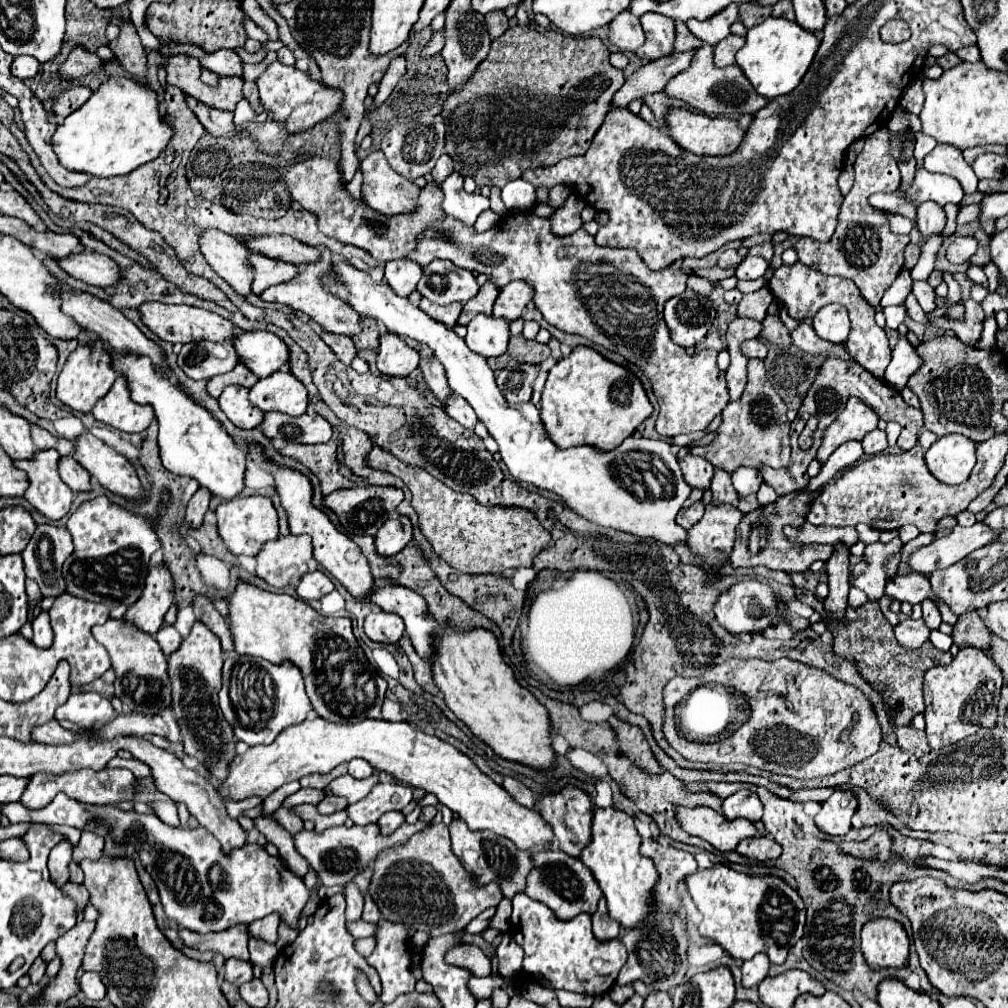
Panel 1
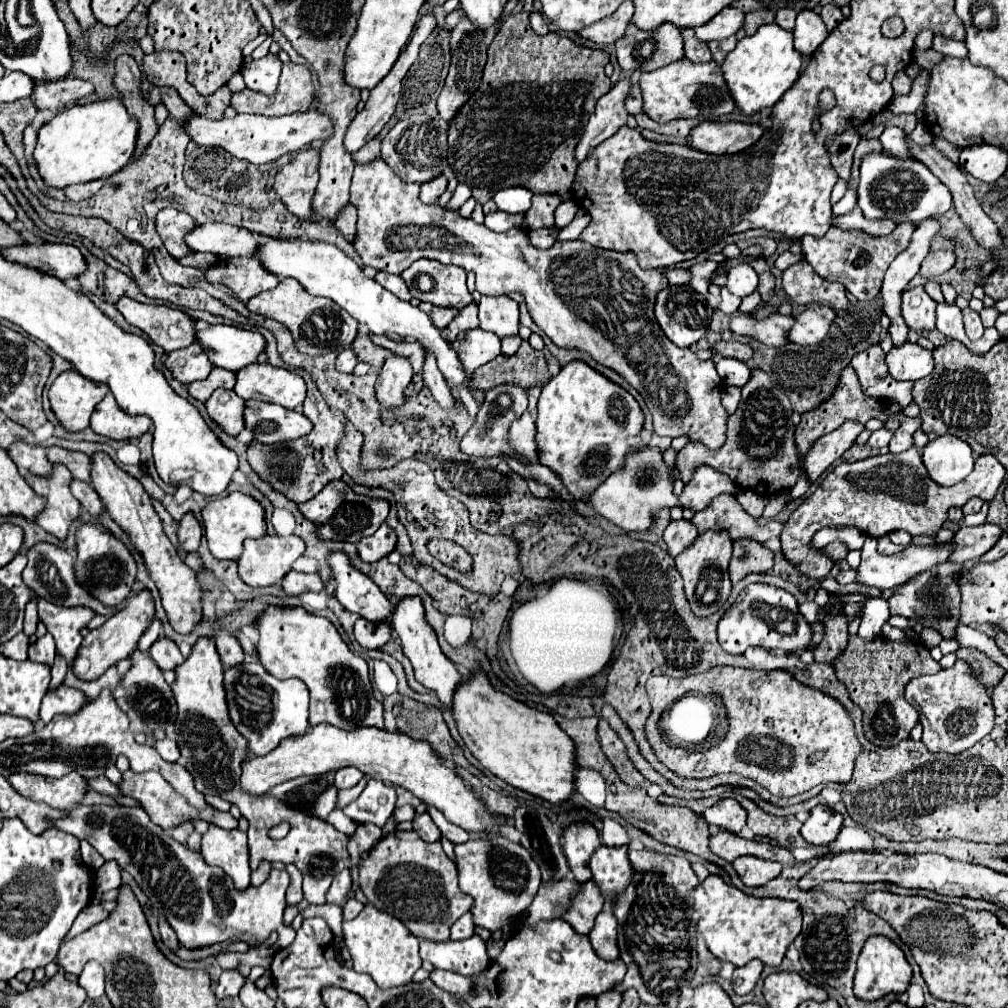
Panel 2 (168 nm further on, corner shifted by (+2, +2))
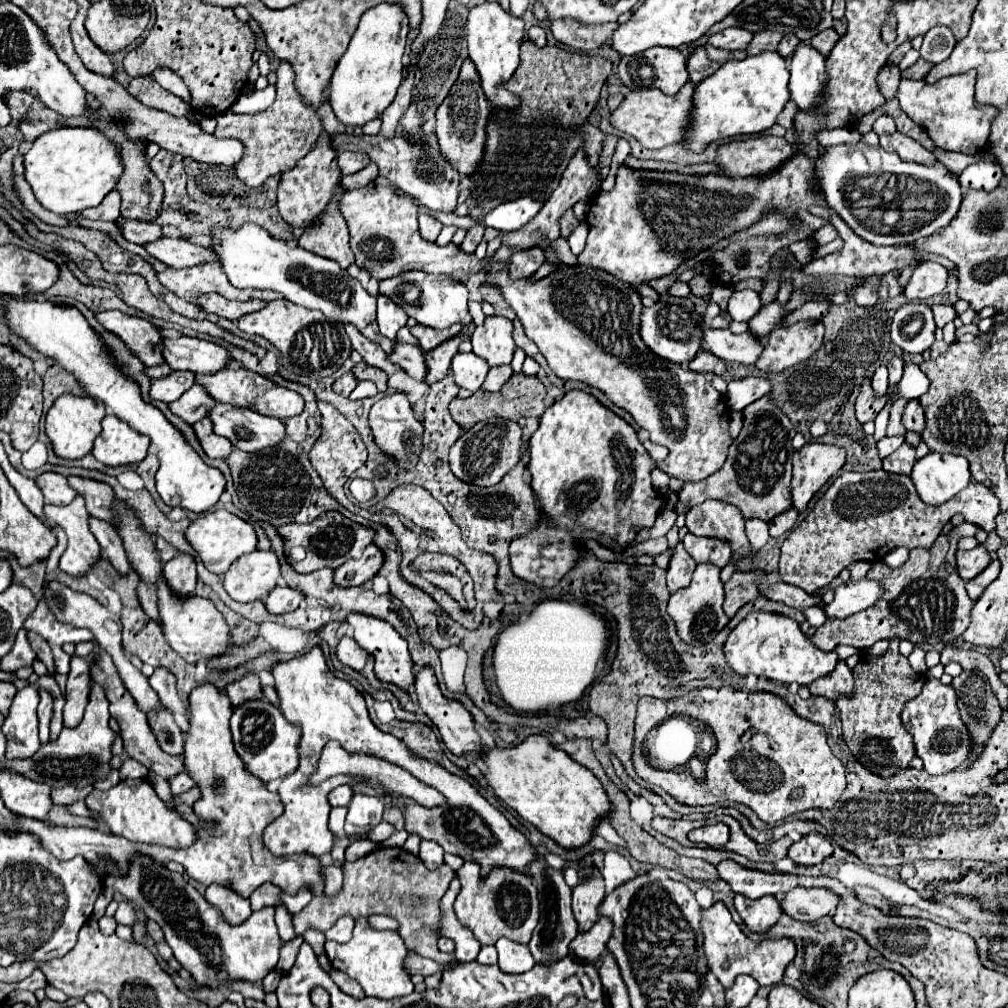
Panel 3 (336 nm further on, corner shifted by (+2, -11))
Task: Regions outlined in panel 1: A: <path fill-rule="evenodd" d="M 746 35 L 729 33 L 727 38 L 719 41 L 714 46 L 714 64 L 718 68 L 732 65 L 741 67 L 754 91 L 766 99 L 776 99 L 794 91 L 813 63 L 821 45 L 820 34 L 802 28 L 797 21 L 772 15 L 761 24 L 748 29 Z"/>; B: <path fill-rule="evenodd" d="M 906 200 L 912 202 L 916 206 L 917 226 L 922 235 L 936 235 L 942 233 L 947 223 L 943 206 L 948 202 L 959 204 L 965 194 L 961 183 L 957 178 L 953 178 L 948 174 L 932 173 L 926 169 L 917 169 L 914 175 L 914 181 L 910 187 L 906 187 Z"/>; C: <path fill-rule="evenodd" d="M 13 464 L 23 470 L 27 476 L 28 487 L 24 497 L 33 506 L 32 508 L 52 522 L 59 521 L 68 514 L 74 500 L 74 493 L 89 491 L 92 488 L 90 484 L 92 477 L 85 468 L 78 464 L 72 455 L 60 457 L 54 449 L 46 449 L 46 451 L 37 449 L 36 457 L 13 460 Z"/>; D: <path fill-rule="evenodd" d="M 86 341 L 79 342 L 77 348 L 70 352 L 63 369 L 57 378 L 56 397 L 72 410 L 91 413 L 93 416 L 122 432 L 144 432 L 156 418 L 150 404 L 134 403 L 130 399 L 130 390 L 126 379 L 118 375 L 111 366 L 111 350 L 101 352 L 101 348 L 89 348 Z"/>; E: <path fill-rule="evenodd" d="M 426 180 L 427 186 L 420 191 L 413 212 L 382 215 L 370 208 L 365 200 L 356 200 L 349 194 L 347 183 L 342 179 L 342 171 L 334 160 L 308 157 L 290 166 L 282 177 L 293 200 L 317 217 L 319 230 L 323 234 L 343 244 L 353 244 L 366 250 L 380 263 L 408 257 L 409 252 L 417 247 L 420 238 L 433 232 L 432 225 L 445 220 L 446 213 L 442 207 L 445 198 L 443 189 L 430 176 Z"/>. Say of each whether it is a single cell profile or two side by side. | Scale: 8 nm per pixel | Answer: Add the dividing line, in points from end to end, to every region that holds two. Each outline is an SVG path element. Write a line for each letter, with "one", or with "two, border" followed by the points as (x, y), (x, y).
A: two, border (746, 37), (744, 43), (735, 54), (736, 64)
B: two, border (917, 205), (927, 199), (932, 199), (942, 207)
C: two, border (60, 457), (57, 461), (58, 475), (73, 493)
D: two, border (118, 375), (106, 394), (92, 406), (91, 411)
E: one

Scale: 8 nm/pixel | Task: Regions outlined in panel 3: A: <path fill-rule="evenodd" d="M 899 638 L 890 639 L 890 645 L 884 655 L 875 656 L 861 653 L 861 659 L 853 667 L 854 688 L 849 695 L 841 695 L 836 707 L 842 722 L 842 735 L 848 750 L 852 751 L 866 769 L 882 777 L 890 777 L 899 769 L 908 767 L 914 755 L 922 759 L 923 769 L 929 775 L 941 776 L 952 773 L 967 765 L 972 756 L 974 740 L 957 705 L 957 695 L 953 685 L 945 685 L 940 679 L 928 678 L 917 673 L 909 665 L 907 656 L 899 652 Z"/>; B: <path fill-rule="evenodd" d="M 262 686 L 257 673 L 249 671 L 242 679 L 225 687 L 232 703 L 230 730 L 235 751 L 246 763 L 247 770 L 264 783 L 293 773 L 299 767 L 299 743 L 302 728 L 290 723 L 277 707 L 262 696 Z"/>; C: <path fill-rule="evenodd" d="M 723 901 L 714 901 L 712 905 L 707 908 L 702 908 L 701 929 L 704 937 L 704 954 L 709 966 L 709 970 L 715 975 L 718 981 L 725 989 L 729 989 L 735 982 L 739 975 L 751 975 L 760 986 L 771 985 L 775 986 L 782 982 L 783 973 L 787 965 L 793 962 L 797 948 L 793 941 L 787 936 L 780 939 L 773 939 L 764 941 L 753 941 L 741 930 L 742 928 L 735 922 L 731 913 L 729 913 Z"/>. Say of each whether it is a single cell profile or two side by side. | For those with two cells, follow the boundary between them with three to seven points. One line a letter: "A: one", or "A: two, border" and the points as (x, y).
A: two, border (928, 678), (920, 692), (904, 704), (900, 713), (902, 726), (912, 736), (916, 754)
B: two, border (261, 696), (236, 703), (232, 706)
C: one

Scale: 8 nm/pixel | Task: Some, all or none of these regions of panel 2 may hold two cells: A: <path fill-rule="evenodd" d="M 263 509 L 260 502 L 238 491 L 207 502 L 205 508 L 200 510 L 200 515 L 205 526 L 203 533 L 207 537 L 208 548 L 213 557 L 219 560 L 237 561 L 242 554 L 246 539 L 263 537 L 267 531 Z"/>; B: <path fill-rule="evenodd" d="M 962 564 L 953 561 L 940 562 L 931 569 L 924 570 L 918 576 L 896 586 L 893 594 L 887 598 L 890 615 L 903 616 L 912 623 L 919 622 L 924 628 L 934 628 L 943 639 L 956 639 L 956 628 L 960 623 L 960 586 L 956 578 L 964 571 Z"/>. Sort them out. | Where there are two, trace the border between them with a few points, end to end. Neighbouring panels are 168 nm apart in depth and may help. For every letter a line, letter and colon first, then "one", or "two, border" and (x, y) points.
A: one
B: one

